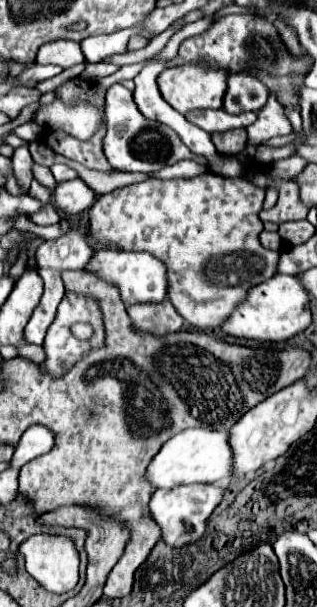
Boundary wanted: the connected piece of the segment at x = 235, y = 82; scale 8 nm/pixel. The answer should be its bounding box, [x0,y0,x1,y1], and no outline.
[224,71,270,113]

